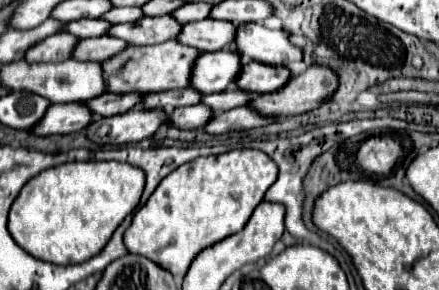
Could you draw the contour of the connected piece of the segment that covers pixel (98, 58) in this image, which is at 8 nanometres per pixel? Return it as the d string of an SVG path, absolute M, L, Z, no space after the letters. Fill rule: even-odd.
M113 36L79 40L79 48L75 48L75 60L103 62L103 60L109 60L115 54L123 52L127 46L129 44L125 40L119 40L119 38L113 38Z

